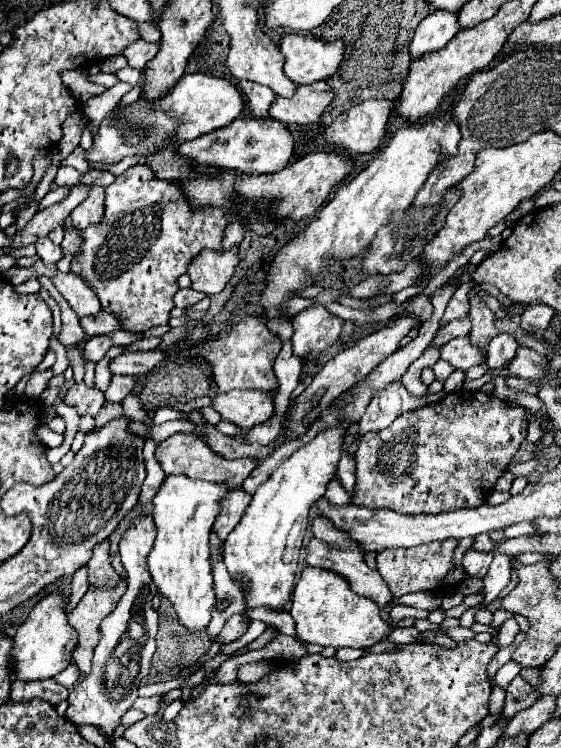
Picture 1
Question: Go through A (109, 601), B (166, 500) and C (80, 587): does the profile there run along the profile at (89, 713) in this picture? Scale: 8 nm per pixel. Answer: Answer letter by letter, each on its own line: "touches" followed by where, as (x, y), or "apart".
A: touches (101, 624)
B: touches (150, 552)
C: apart

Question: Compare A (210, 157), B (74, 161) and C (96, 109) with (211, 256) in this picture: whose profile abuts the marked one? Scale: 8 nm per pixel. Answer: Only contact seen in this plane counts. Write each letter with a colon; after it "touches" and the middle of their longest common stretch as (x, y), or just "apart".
A: apart
B: apart
C: apart

